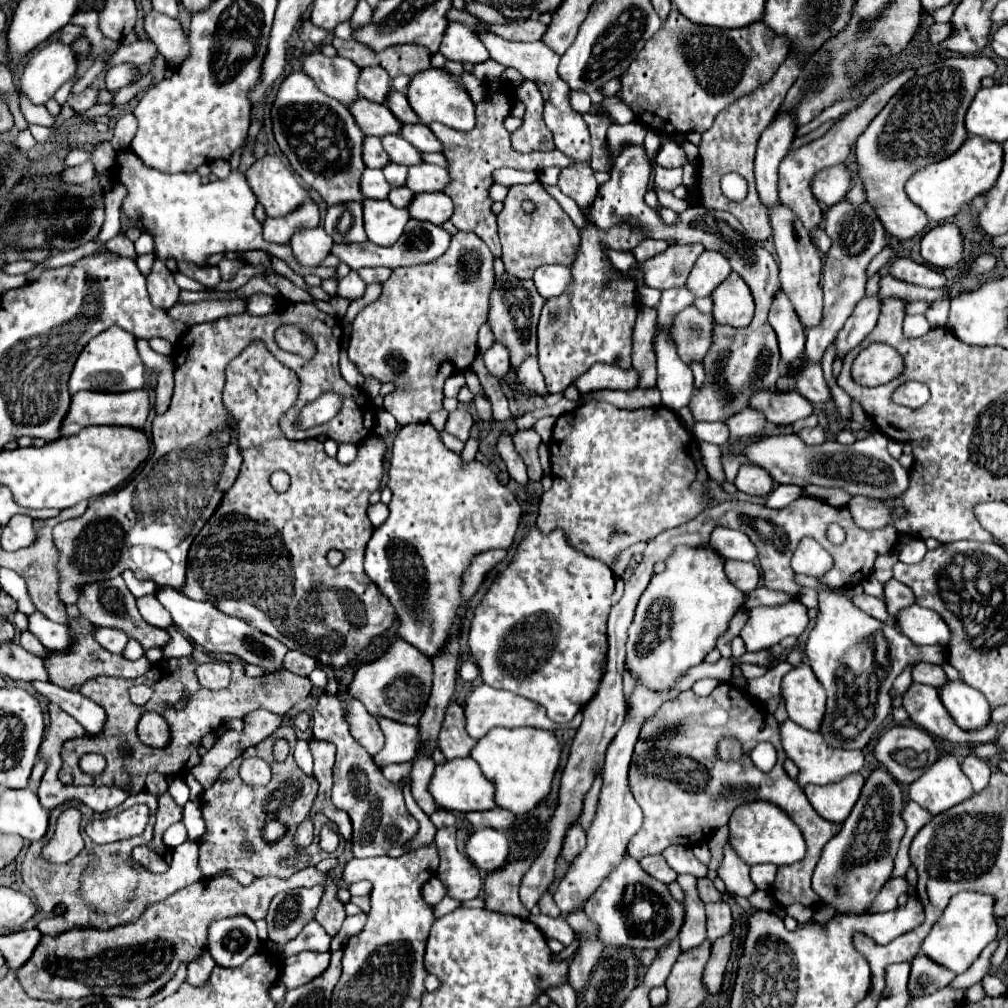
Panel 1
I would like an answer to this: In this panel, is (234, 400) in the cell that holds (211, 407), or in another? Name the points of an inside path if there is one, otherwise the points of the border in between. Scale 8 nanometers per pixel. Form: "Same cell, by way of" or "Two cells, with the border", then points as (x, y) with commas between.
Two cells, with the border (238, 441), (239, 425), (237, 419), (232, 417), (231, 411), (228, 411), (223, 402), (226, 382), (225, 370), (228, 363), (232, 361)

